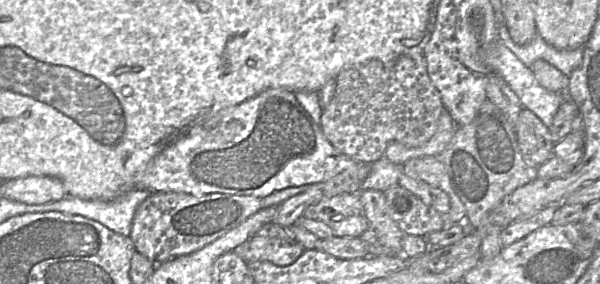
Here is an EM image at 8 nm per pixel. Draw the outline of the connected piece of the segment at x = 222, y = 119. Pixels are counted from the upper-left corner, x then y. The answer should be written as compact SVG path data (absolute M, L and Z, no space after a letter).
M269 88L178 136L150 161L136 189L263 198L288 187L325 182L357 163L329 143L293 92Z

